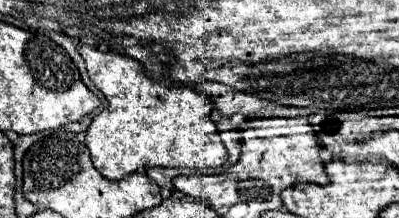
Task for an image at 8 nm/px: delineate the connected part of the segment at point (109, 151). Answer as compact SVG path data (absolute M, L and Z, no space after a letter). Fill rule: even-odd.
M79 46L79 52L85 58L91 82L107 98L107 108L93 118L91 126L85 132L87 134L85 144L91 152L91 162L99 170L99 174L103 174L107 180L119 180L119 178L123 180L125 176L137 170L147 170L155 166L219 172L219 168L227 162L227 150L219 138L217 126L209 118L213 106L203 94L195 92L189 86L181 88L181 86L163 86L153 82L151 78L145 76L143 66L127 54L99 52L97 48L91 46Z

